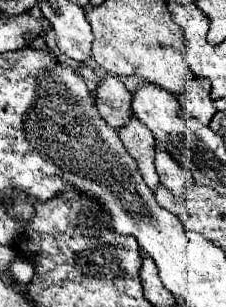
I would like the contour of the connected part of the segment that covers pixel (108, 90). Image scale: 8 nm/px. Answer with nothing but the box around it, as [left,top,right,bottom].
[94,77,132,127]

